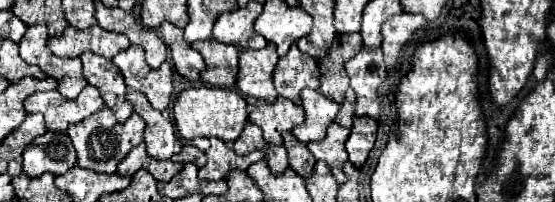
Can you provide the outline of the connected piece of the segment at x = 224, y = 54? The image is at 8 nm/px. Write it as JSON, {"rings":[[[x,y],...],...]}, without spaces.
{"rings":[[[214,38],[192,42],[194,50],[198,50],[206,62],[206,70],[200,74],[200,80],[212,84],[216,88],[230,88],[236,82],[238,74],[238,48],[230,44],[220,44]]]}

